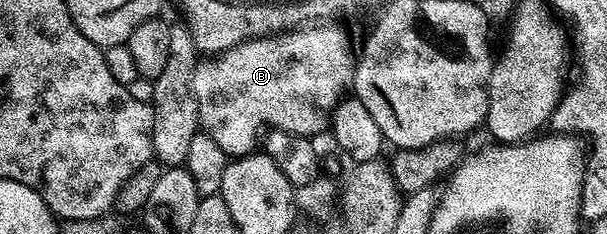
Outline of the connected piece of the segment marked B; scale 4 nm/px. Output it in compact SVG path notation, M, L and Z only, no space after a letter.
M314 24L322 26L314 26L311 30L302 30L306 28L298 28L293 32L283 32L277 36L267 36L265 38L251 39L246 43L242 43L238 47L226 50L219 56L214 56L210 61L210 75L205 72L197 75L194 83L194 95L198 101L198 121L201 129L208 136L212 136L212 140L216 140L216 144L220 144L220 148L224 148L224 152L228 156L241 156L251 153L259 145L260 133L263 128L273 128L275 130L283 130L284 132L292 132L293 134L301 134L303 136L315 136L321 130L325 131L330 124L330 116L335 106L340 102L343 96L351 89L354 81L354 67L356 65L355 51L350 51L350 38L342 30L337 30L334 24Z

